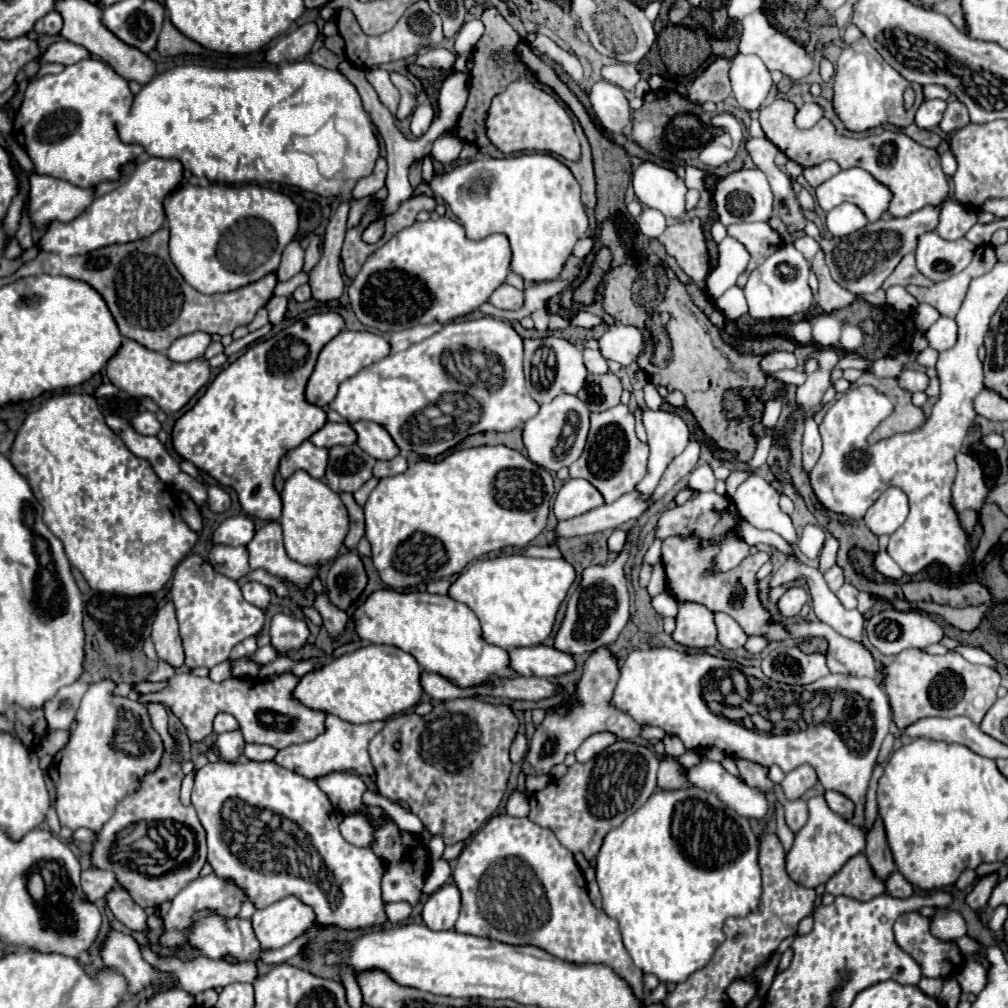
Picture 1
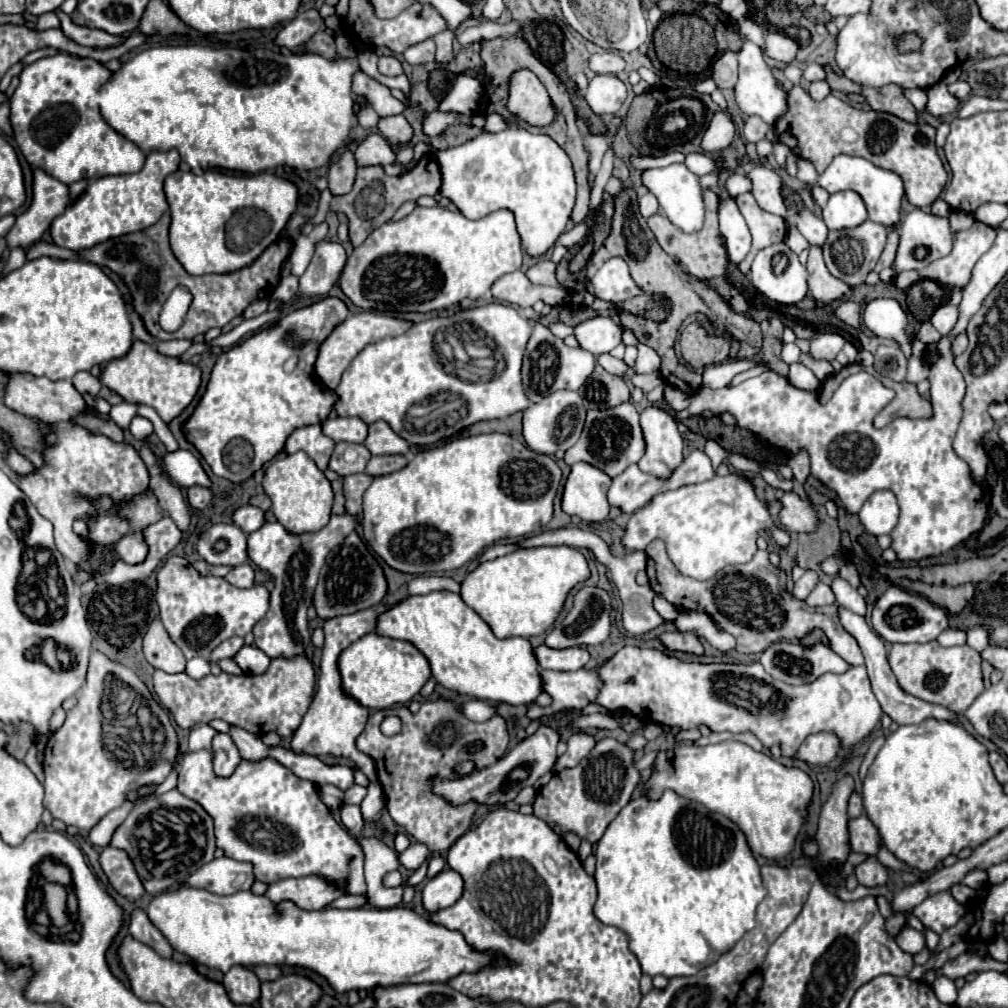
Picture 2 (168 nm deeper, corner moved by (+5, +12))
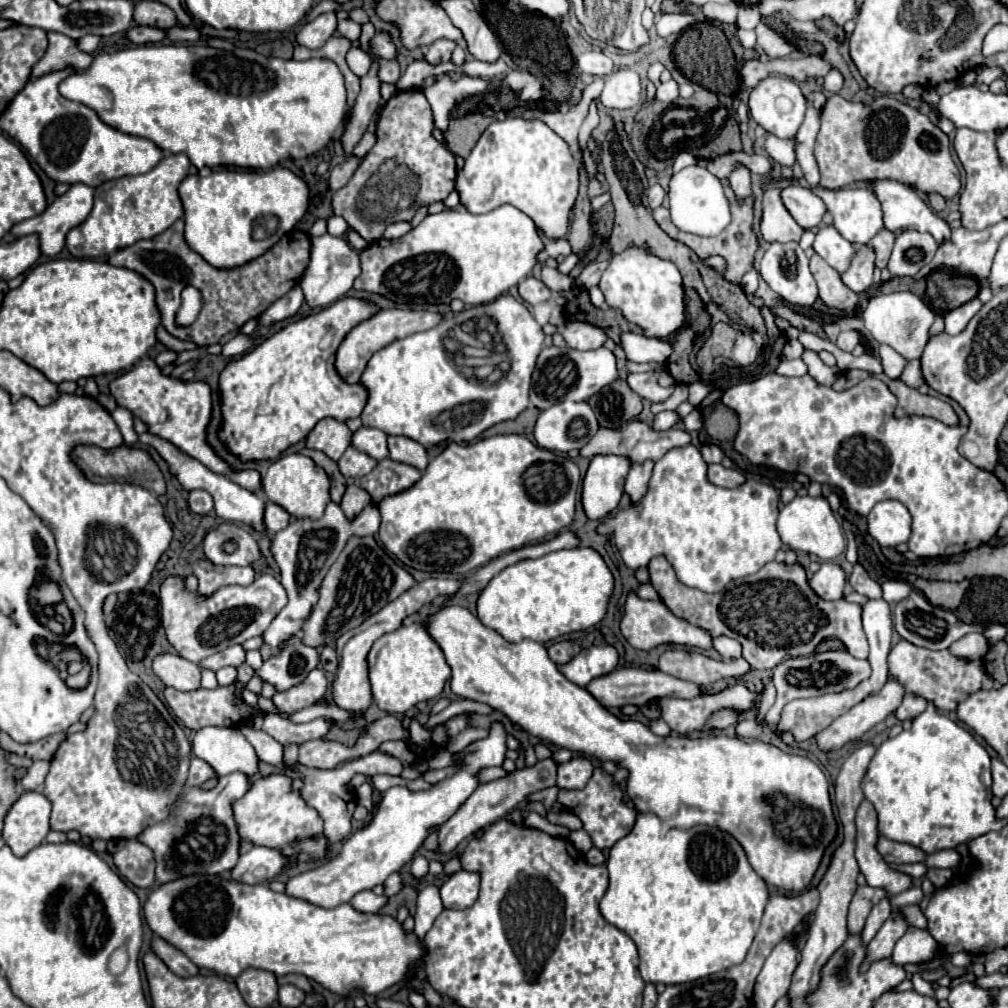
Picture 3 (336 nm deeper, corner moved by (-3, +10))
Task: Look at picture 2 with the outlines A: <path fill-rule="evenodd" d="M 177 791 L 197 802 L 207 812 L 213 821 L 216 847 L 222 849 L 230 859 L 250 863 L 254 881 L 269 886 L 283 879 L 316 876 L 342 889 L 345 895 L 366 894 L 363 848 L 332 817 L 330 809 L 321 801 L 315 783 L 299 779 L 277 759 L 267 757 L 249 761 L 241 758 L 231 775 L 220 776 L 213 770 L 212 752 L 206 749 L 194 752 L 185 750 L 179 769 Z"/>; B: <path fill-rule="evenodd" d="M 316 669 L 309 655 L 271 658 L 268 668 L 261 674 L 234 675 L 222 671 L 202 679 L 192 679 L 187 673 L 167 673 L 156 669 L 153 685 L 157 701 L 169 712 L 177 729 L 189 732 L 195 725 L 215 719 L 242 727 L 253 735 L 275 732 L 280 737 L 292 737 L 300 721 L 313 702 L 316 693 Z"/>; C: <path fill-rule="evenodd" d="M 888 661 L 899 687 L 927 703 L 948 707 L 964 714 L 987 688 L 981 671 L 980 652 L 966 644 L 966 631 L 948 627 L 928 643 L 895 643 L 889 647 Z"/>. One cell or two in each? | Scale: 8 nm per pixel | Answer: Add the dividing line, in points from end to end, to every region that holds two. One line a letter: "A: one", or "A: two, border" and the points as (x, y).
A: one
B: one
C: two, border (936, 639), (942, 646), (965, 644)

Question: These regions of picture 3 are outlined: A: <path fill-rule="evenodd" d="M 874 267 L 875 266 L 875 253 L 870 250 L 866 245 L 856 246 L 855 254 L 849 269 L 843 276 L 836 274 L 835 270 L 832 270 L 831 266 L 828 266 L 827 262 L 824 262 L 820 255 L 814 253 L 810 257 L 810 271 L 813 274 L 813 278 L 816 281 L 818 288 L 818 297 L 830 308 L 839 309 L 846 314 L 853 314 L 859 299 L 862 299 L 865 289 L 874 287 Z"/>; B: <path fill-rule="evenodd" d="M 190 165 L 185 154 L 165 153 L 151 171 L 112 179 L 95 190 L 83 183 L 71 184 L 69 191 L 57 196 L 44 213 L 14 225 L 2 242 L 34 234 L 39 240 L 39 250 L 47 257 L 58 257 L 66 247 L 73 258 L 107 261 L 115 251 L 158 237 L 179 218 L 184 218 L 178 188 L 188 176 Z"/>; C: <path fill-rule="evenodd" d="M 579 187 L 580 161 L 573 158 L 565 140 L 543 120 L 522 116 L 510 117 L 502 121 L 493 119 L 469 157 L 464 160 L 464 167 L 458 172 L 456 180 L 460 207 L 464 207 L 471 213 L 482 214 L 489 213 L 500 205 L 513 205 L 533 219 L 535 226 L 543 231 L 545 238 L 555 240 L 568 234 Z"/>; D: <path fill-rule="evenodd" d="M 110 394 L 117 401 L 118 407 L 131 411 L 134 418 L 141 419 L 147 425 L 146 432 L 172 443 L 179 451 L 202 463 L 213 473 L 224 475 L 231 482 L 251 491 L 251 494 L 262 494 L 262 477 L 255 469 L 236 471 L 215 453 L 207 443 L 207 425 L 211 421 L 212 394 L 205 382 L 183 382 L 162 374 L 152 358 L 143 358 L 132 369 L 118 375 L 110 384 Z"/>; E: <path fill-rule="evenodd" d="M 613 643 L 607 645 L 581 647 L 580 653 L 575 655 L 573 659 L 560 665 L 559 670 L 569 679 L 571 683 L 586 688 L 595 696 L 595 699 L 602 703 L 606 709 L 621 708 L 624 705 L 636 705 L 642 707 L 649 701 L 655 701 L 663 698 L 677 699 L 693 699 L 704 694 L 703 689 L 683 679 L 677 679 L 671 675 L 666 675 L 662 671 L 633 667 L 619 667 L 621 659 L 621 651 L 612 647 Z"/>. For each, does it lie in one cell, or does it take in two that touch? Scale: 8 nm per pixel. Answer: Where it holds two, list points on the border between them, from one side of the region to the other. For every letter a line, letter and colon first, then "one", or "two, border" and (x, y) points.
A: two, border (841, 276), (840, 278), (861, 296)
B: two, border (94, 190), (93, 205), (87, 216), (65, 236), (66, 246)
C: one
D: one
E: two, border (619, 667), (601, 677), (596, 677), (585, 687)

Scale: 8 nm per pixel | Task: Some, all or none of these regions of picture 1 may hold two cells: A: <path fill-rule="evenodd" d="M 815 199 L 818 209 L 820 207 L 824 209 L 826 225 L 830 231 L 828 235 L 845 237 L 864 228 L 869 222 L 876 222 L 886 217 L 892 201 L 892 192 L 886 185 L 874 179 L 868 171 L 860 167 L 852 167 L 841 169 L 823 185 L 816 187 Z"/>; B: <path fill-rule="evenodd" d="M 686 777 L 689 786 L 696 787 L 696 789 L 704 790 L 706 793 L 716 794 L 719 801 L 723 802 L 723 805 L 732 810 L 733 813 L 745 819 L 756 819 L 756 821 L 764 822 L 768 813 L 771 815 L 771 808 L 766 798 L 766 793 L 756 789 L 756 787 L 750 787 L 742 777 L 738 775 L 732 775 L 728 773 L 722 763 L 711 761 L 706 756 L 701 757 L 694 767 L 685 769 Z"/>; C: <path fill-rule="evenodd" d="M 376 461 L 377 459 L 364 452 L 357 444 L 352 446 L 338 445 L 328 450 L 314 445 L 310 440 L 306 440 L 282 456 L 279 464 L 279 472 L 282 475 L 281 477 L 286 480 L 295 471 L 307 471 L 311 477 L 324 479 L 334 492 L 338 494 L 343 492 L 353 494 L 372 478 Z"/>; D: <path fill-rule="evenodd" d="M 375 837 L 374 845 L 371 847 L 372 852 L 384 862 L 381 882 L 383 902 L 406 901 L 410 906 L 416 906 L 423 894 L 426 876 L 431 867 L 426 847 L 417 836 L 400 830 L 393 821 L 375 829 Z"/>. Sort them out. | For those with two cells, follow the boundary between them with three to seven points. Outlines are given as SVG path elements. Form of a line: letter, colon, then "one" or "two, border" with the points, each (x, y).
A: two, border (824, 213), (842, 202), (852, 202), (862, 211), (868, 222)
B: one
C: two, border (329, 450), (327, 464), (324, 478)
D: one

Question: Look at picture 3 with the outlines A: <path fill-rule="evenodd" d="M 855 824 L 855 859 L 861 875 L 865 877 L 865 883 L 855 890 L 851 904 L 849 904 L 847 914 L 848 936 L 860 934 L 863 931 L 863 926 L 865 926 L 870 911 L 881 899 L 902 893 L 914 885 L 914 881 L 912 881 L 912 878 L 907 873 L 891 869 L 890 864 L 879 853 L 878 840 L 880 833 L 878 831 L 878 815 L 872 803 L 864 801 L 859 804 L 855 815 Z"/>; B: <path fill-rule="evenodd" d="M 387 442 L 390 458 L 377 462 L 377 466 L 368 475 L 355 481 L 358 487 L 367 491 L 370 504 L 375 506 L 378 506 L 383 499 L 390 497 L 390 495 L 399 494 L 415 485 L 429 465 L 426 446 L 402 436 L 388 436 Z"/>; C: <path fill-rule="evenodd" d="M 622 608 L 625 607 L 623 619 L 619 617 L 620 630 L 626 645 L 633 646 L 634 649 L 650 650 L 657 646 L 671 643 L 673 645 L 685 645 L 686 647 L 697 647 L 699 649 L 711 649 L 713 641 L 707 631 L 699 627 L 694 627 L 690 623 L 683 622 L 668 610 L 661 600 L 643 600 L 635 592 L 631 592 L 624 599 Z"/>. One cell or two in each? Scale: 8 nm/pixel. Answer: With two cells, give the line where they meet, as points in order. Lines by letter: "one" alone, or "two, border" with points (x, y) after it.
A: two, border (864, 884), (866, 883), (869, 886), (881, 889), (887, 896)
B: two, border (390, 458), (411, 464), (421, 474)
C: one

